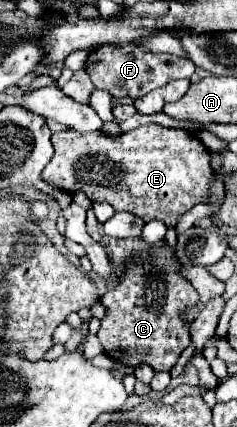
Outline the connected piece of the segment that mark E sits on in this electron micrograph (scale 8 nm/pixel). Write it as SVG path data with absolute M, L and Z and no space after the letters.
M149 123L149 125L137 127L135 131L119 133L117 137L109 137L103 131L81 135L81 133L75 133L75 129L65 129L65 131L53 133L51 141L55 147L55 155L41 173L45 183L57 189L63 189L67 193L83 191L91 201L105 201L115 211L135 213L147 223L153 219L159 219L167 227L175 227L179 215L187 213L193 205L201 203L209 195L213 169L209 165L209 149L201 143L197 133Z

